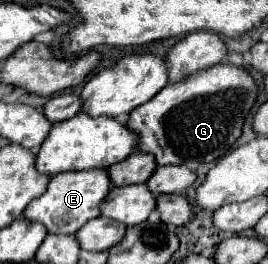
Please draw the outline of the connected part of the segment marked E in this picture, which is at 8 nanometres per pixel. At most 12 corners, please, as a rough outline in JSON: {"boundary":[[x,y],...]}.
{"boundary":[[107,170],[61,172],[23,212],[49,234],[99,216]]}

